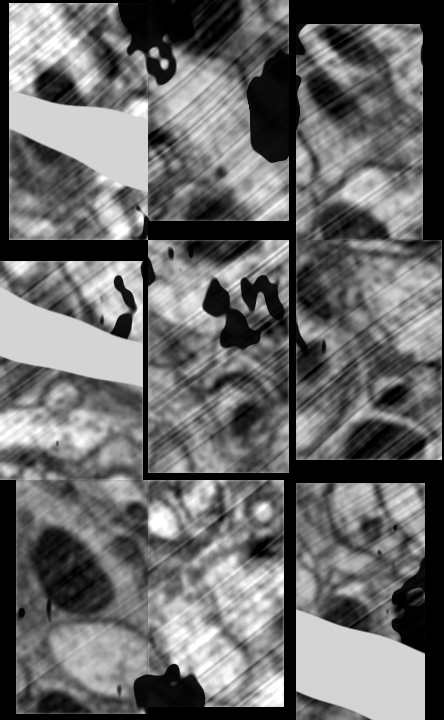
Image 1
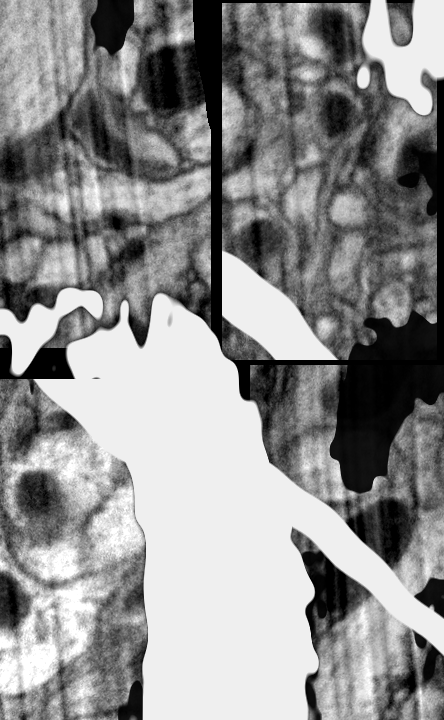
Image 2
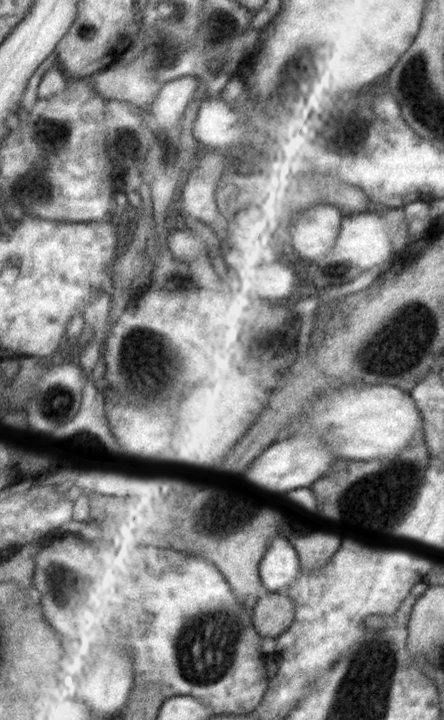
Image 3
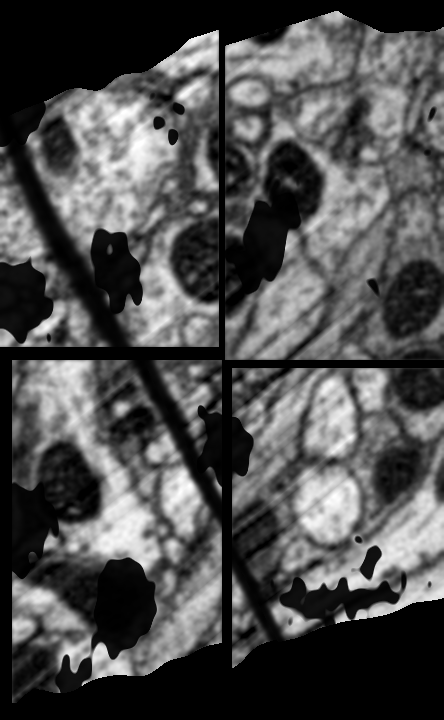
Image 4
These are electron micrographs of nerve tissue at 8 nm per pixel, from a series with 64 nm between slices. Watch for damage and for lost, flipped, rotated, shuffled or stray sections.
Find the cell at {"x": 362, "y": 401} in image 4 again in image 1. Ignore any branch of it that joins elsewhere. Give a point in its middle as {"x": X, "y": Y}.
{"x": 283, "y": 2}

